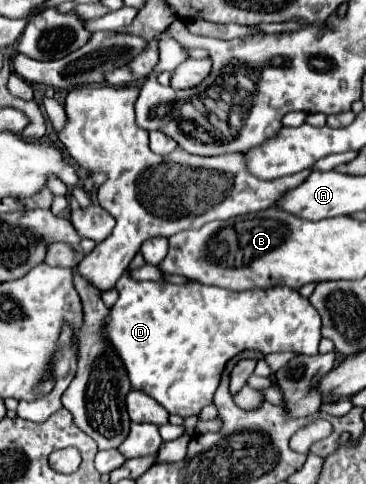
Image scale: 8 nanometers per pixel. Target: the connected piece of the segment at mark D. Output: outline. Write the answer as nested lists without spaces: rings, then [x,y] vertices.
[[[122,275],[118,281],[118,301],[104,319],[104,337],[114,347],[124,363],[130,377],[132,389],[140,389],[154,397],[168,413],[180,417],[198,415],[206,405],[212,403],[214,391],[220,383],[226,363],[246,349],[262,351],[264,355],[276,351],[292,351],[314,355],[318,353],[320,335],[320,313],[312,303],[298,293],[298,289],[286,285],[272,285],[268,289],[230,291],[216,285],[204,285],[200,281],[188,281],[182,285],[156,283],[156,281],[134,281]]]

